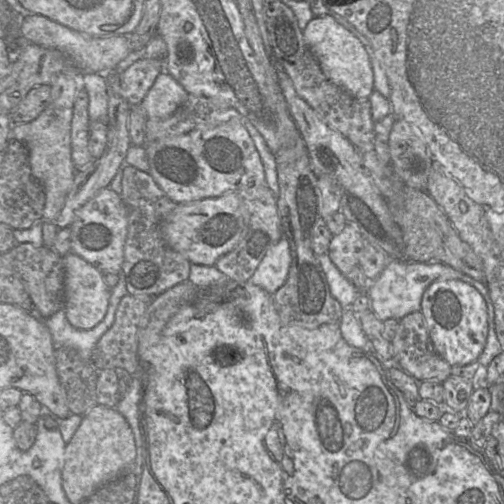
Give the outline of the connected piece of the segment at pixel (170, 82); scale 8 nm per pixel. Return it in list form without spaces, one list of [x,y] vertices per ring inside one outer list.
[[[163,70],[139,105],[148,119],[165,118],[174,113],[187,96],[186,90]]]

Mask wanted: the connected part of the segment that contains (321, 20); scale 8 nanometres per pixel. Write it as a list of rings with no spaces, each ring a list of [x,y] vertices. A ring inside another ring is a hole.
[[[328,15],[314,17],[303,30],[303,37],[328,80],[357,99],[369,99],[374,75],[368,53],[358,38]]]

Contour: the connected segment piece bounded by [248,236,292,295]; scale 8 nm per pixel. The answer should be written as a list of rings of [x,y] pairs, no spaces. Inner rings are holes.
[[[284,236],[267,251],[248,281],[273,295],[286,282],[291,262],[290,244]]]

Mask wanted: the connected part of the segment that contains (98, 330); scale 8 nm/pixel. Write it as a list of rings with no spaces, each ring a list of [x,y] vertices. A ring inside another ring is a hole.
[[[120,276],[118,283],[111,289],[109,306],[103,320],[88,330],[74,328],[66,318],[64,310],[43,319],[48,328],[55,348],[66,347],[74,350],[84,361],[90,361],[92,351],[102,335],[112,326],[116,309],[122,297],[128,295],[125,280]]]

